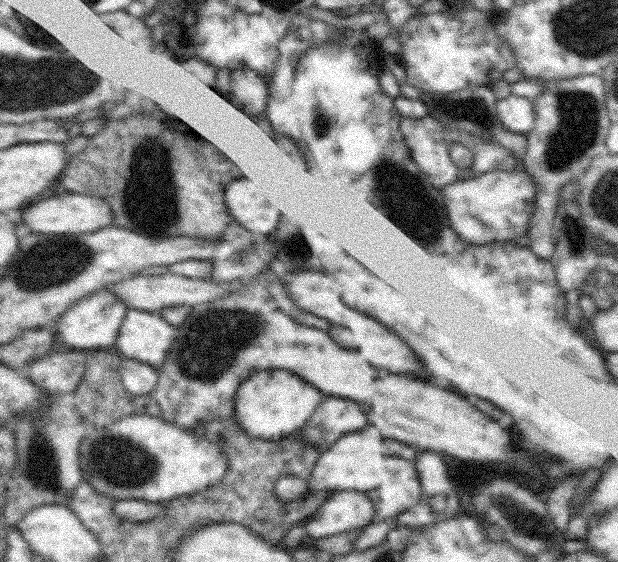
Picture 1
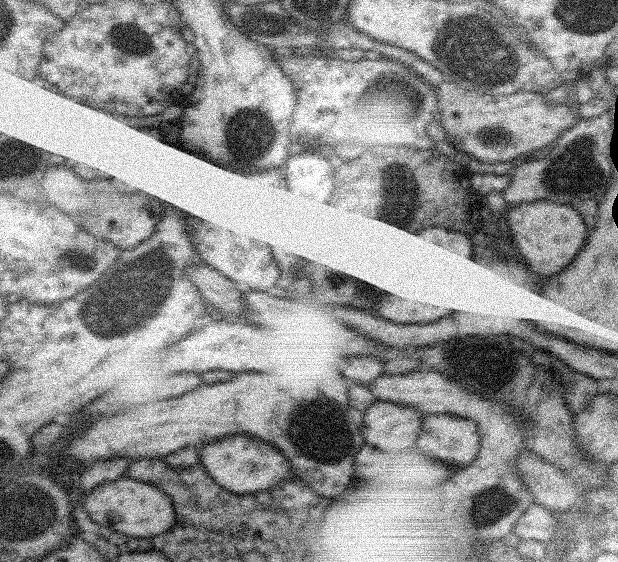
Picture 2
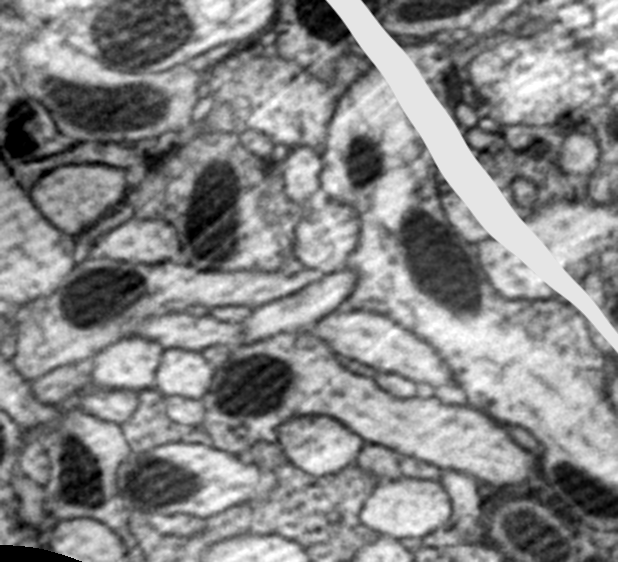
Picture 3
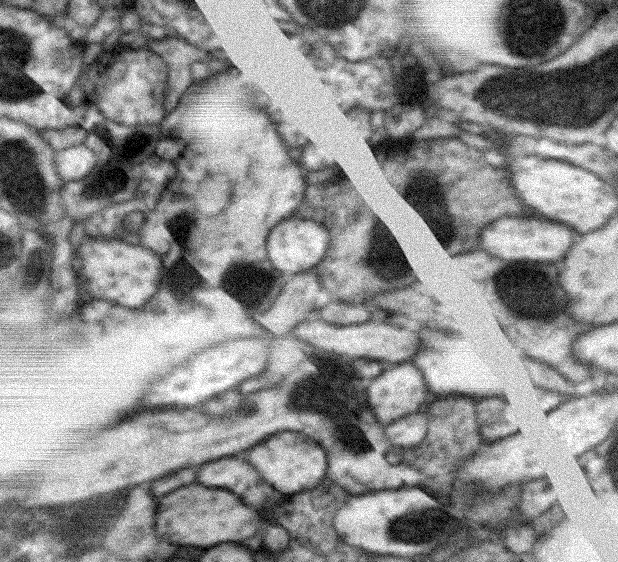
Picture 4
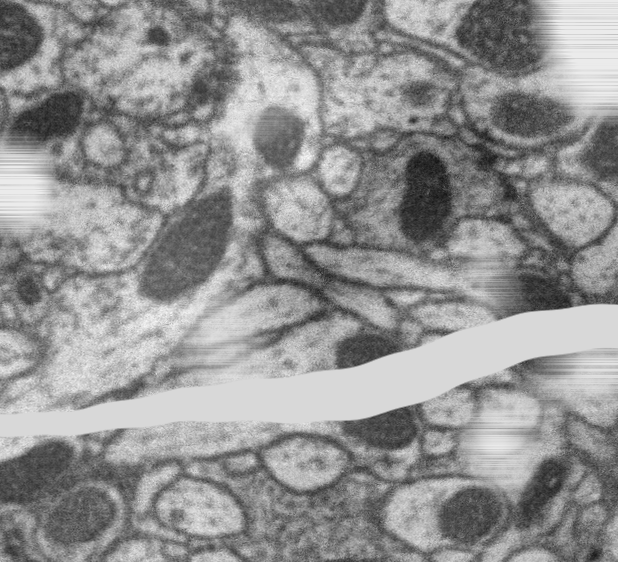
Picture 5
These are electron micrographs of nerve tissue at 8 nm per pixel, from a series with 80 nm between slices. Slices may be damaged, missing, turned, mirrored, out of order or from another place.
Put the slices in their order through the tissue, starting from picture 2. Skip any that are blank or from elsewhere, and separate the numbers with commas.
2, 5, 3, 1, 4

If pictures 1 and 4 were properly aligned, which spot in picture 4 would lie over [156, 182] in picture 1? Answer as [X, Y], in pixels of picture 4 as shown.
[420, 205]

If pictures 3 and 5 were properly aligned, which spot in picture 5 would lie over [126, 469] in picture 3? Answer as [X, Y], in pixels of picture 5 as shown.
[492, 501]

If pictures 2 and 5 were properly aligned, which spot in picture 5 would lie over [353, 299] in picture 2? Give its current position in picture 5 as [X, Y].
[406, 232]

